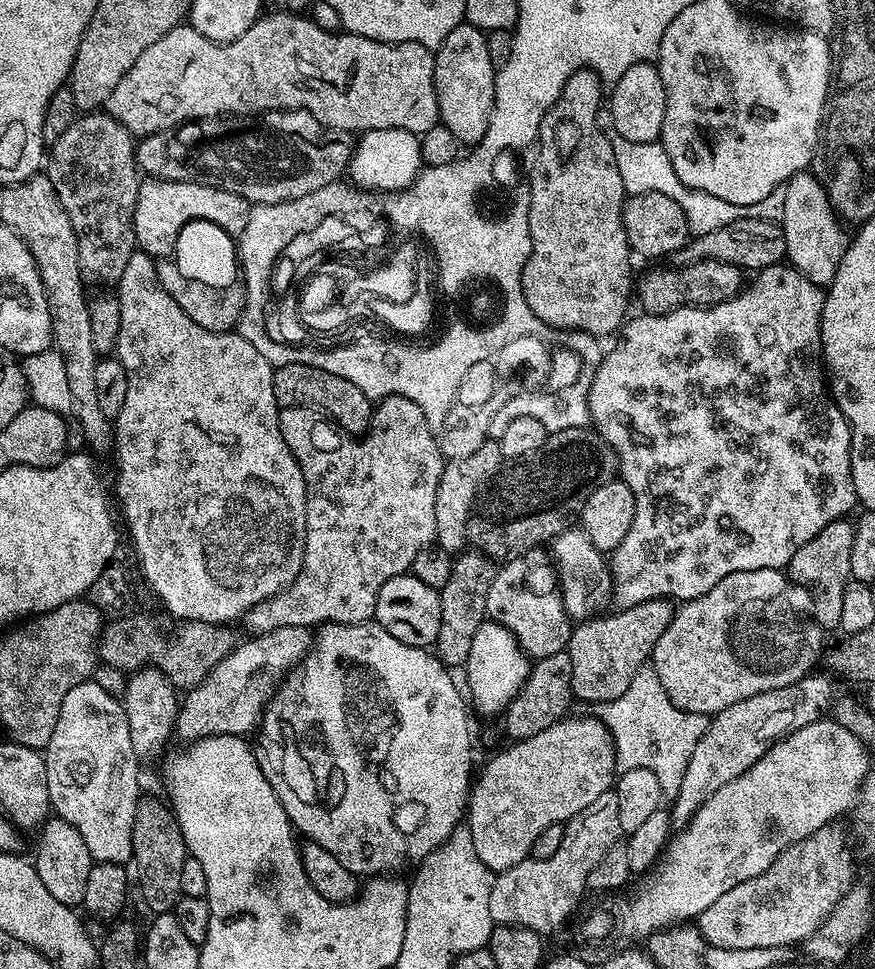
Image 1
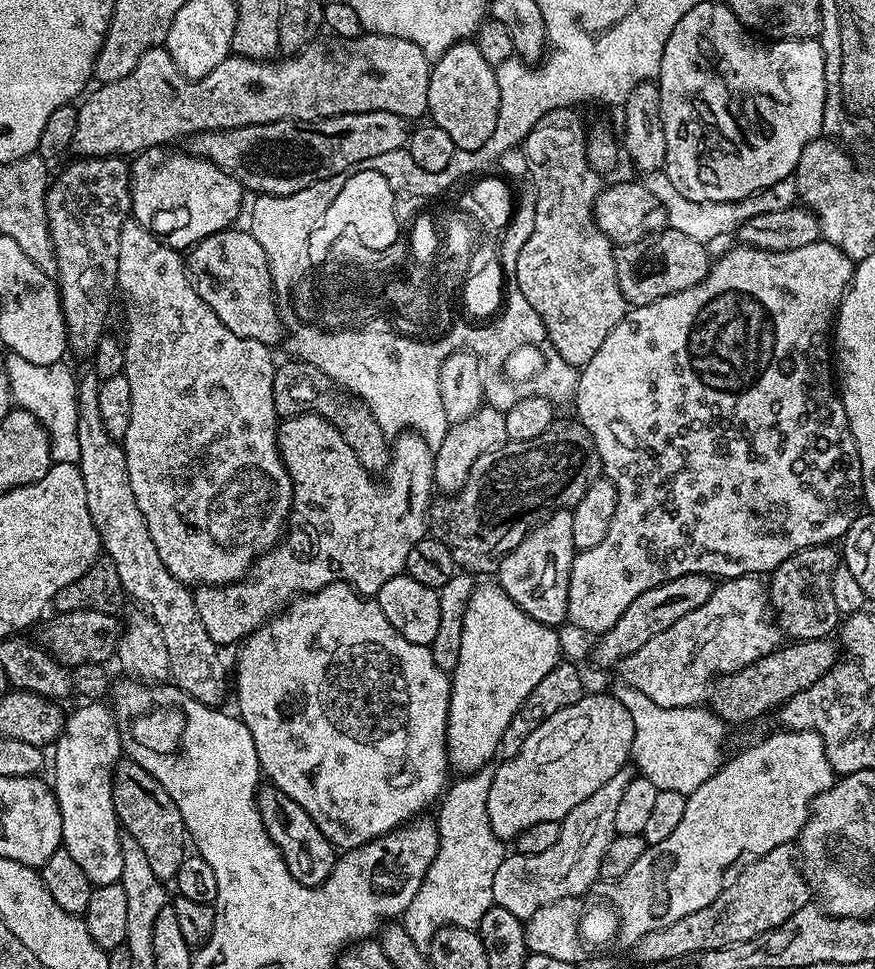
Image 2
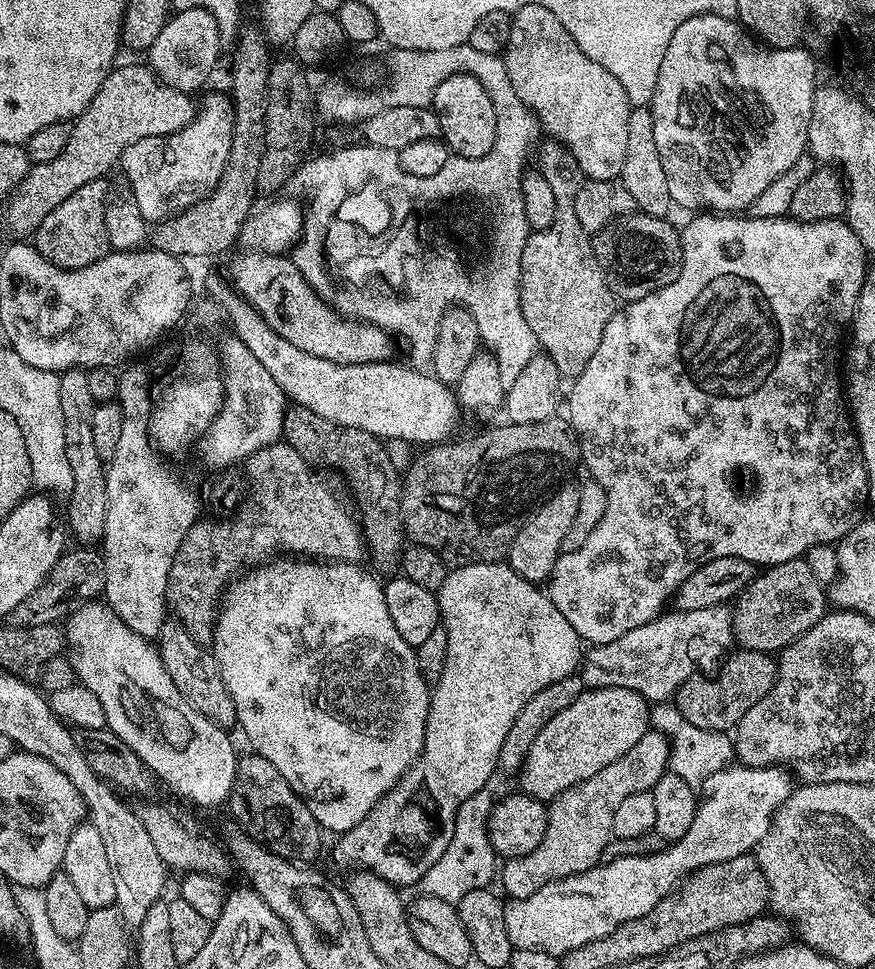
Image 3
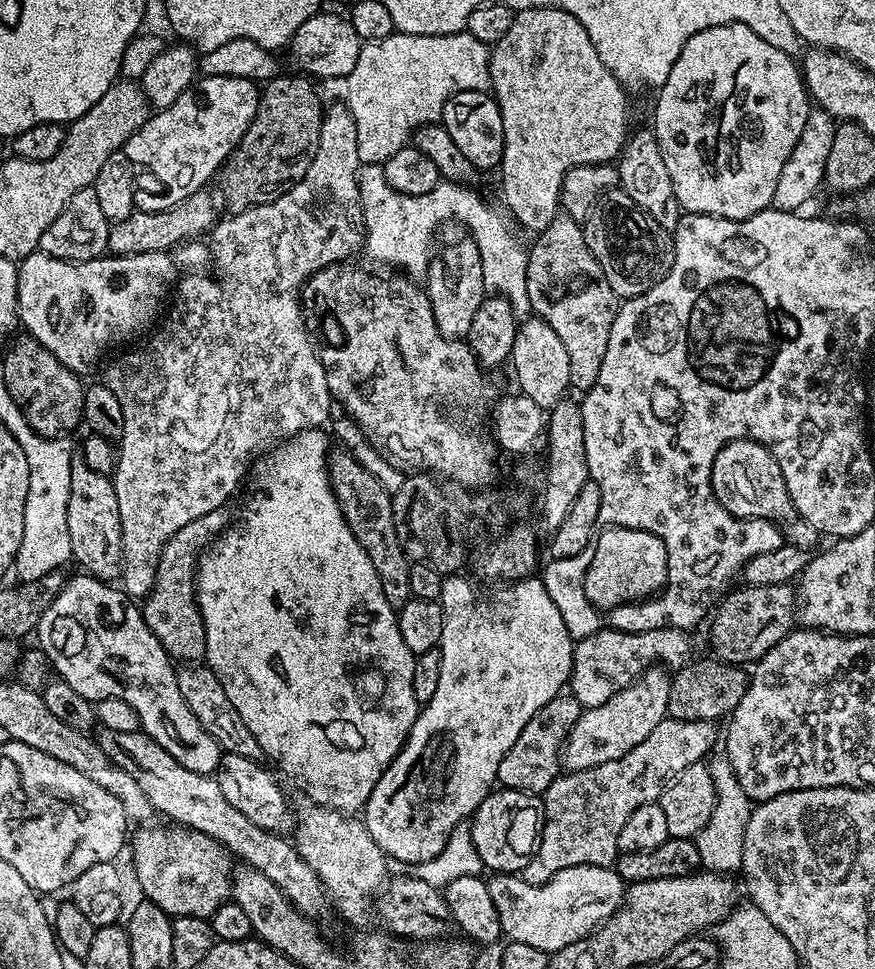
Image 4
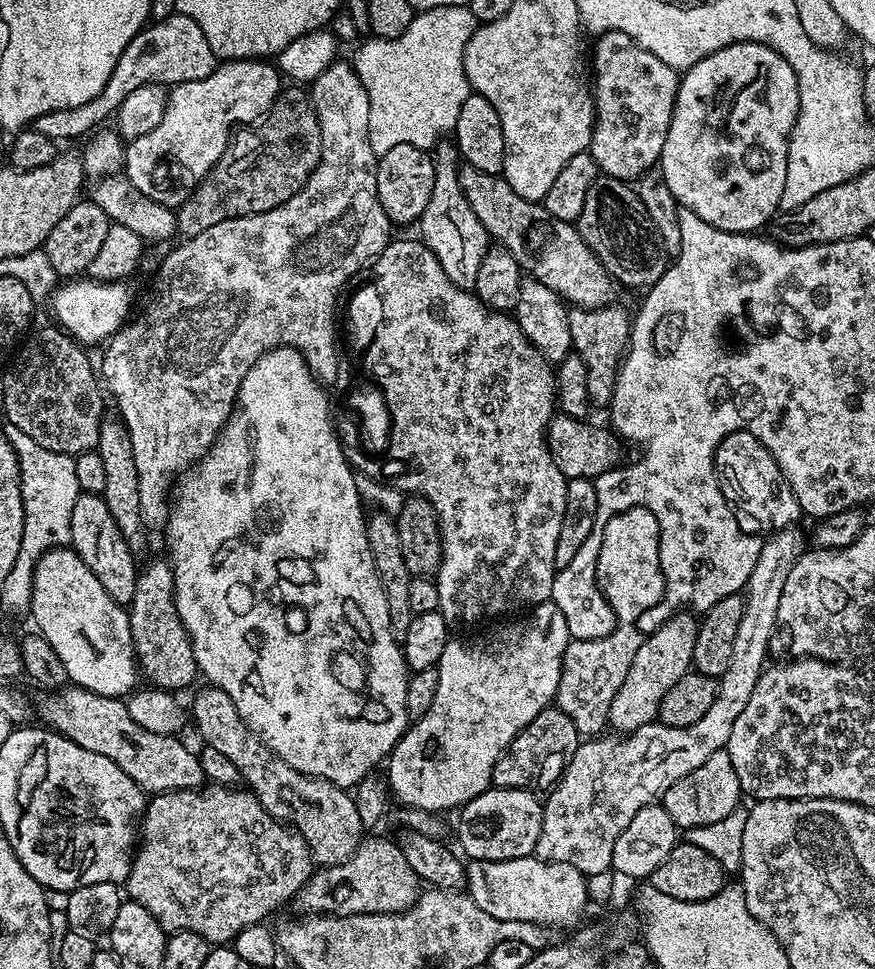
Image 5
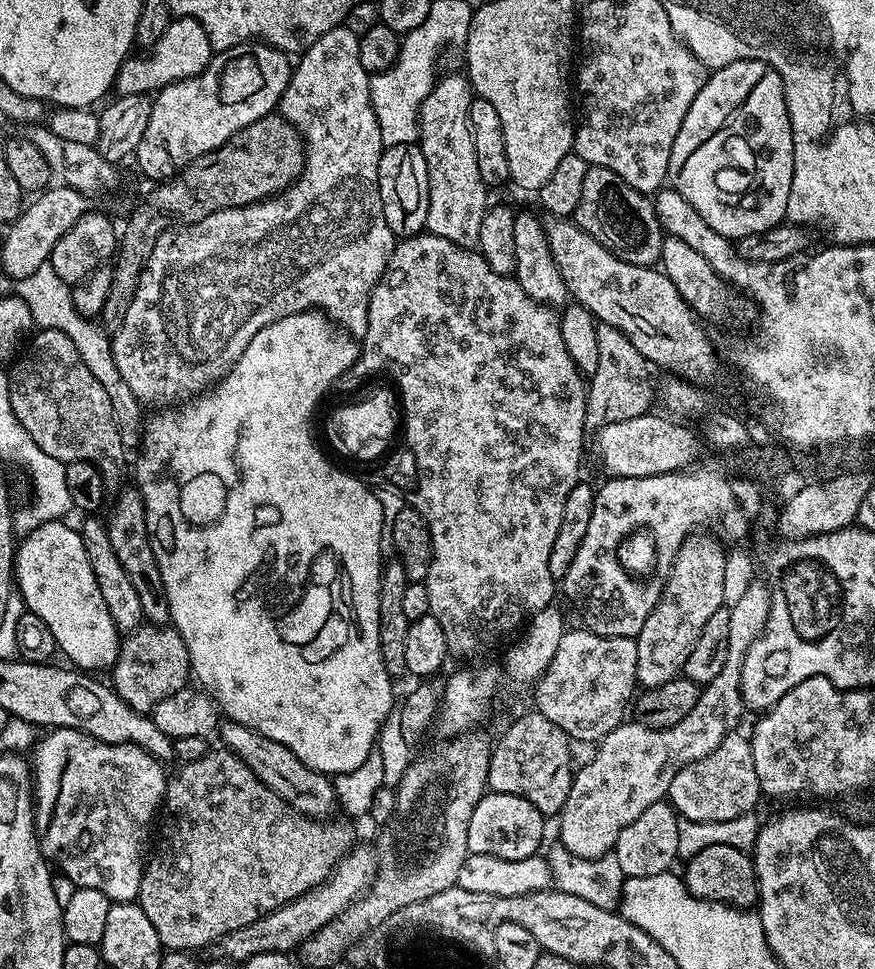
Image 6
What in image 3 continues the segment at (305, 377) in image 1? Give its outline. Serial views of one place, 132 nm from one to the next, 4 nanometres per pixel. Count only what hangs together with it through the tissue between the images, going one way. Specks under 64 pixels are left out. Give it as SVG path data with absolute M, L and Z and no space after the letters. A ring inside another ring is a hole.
M299 406L293 407L287 413L286 436L289 441L295 443L297 450L309 464L329 464L344 475L344 480L360 507L358 520L362 525L367 555L370 560L372 556L373 562L376 563L375 571L395 573L401 567L402 553L406 547L404 526L400 518L402 476L391 464L381 437L371 436L357 428L326 422L326 418Z

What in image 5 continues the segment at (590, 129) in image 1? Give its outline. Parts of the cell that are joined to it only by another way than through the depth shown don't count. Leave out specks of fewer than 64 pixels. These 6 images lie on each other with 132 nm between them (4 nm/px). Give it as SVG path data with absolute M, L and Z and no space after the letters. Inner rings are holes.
M617 306L607 308L573 307L568 313L570 338L575 355L586 362L586 390L593 405L607 406L612 403L616 374L620 371L620 361L628 351L628 336L632 333L629 313Z

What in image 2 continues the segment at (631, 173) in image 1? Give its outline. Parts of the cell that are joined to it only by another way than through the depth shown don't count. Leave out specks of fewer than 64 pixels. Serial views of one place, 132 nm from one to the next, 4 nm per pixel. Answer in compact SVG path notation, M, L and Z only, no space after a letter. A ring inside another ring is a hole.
M663 170L647 173L642 182L646 190L650 190L650 194L654 194L658 202L662 202L666 210L668 227L678 230L678 234L687 234L689 238L694 238L694 242L702 242L706 246L711 245L711 240L716 240L719 236L728 236L731 232L732 235L737 233L743 224L750 222L750 218L758 218L758 214L781 212L793 207L798 200L796 181L792 178L774 182L774 186L764 188L761 192L730 202L694 202L690 198L682 198L682 194L674 190L674 182L670 182L670 178Z

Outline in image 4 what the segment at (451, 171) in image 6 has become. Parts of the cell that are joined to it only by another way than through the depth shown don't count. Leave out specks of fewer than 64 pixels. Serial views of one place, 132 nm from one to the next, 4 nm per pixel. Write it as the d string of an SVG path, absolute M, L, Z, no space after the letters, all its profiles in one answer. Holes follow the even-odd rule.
M464 238L446 245L440 252L440 260L433 259L429 263L427 280L426 291L440 333L448 340L467 337L470 322L474 322L474 314L478 314L478 306L486 299L482 262L476 243L471 238Z

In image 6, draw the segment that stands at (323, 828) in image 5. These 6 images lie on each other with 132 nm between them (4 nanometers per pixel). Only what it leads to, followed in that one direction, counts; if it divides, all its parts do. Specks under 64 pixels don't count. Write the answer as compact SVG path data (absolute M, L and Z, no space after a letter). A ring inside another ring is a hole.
M231 722L219 725L219 736L219 743L238 758L242 758L242 762L250 766L255 776L270 790L277 792L295 812L313 818L328 818L333 815L332 807L335 809L338 804L333 781L324 773L306 766L293 752L286 750L286 746L258 734L253 728Z

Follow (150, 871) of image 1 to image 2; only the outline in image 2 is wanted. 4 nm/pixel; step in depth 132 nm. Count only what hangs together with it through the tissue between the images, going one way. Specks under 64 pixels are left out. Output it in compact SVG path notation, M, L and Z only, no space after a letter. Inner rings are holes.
M121 759L112 769L112 793L114 794L114 810L120 819L120 827L138 846L142 846L142 854L146 854L154 874L165 882L175 881L178 866L182 866L186 855L186 833L182 814L178 814L178 806L170 794L142 766L133 760Z

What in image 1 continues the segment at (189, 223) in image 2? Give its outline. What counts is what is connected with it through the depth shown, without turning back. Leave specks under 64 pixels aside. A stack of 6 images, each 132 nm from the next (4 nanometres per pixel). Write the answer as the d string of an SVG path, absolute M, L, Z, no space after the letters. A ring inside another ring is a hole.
M141 179L138 202L134 206L134 234L139 251L153 258L171 257L179 231L196 219L214 222L233 238L239 238L247 226L252 207L246 198L230 190L181 180Z

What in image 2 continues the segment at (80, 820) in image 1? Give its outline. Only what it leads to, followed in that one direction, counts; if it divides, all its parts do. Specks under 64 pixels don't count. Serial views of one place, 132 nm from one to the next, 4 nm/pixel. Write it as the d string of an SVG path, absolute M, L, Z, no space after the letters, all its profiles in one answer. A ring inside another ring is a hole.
M84 702L79 706L81 708L73 716L71 713L65 719L64 731L60 733L54 745L56 753L50 756L50 764L53 764L50 787L56 793L58 810L62 814L62 847L68 851L70 858L74 858L74 862L78 862L79 869L86 874L93 886L119 884L122 874L122 829L114 810L112 769L122 756L120 731L116 728L116 715L107 703Z

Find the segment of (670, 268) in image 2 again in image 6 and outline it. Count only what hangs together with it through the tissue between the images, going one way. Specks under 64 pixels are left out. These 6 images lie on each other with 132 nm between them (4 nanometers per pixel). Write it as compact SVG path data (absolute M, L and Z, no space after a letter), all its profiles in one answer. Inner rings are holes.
M588 167L574 223L622 262L650 268L660 259L666 233L656 217L655 203L645 193L634 190L634 186L618 178L614 170Z

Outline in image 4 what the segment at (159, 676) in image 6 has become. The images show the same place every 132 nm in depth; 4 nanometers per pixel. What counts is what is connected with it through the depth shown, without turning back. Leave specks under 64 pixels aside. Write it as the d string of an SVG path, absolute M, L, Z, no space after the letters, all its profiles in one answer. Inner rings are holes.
M227 507L215 508L210 510L210 514L202 514L202 518L194 518L194 522L186 522L186 526L182 526L182 530L178 530L166 546L162 546L154 586L143 597L142 611L146 626L150 626L154 638L162 642L166 654L173 661L200 662L206 657L206 630L196 601L196 566L210 538L219 536L228 527L228 511Z

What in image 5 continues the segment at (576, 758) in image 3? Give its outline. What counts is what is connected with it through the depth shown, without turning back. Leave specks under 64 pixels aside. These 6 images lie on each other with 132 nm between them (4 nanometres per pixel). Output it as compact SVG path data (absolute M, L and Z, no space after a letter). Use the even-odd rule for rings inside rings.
M677 614L645 635L642 646L638 646L638 654L634 654L634 662L630 662L630 674L626 674L626 682L618 686L614 702L610 702L608 722L617 733L630 734L659 717L666 690L670 690L670 686L674 686L674 682L678 682L678 678L692 668L697 627L695 615Z

